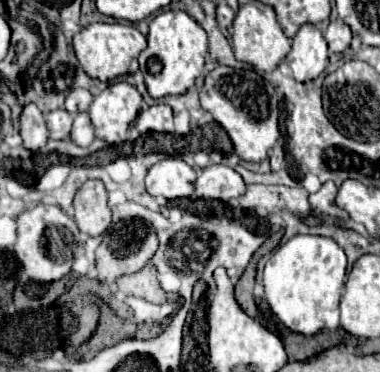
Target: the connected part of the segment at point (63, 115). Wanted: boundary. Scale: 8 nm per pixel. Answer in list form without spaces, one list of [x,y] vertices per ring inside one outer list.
[[[54,110],[46,114],[46,126],[50,130],[52,140],[66,140],[70,136],[74,116],[68,114],[66,110]]]

